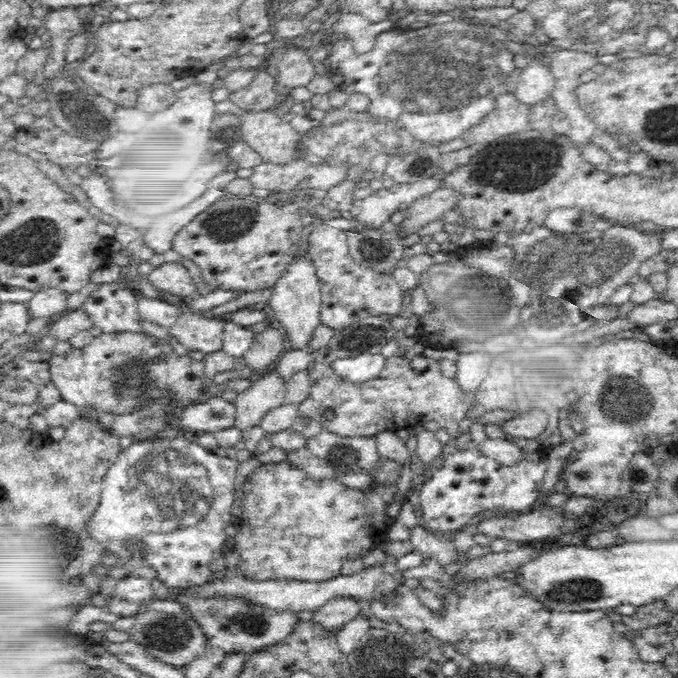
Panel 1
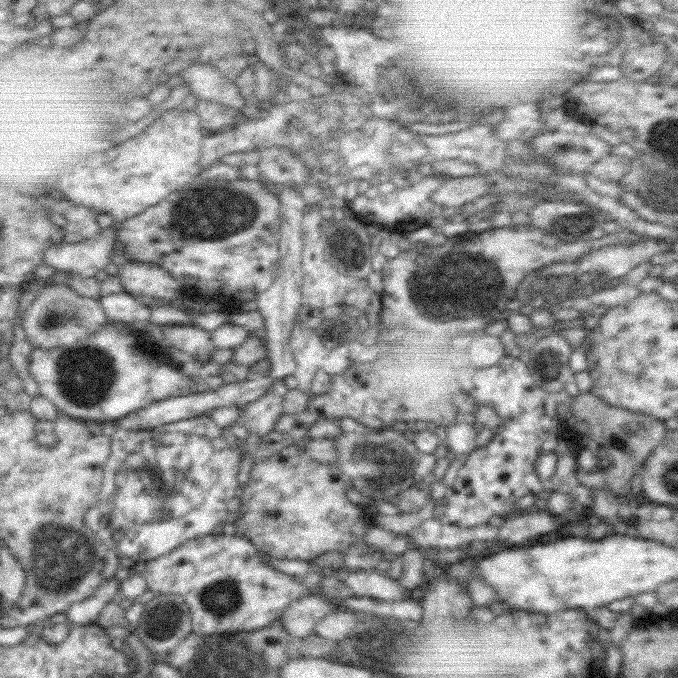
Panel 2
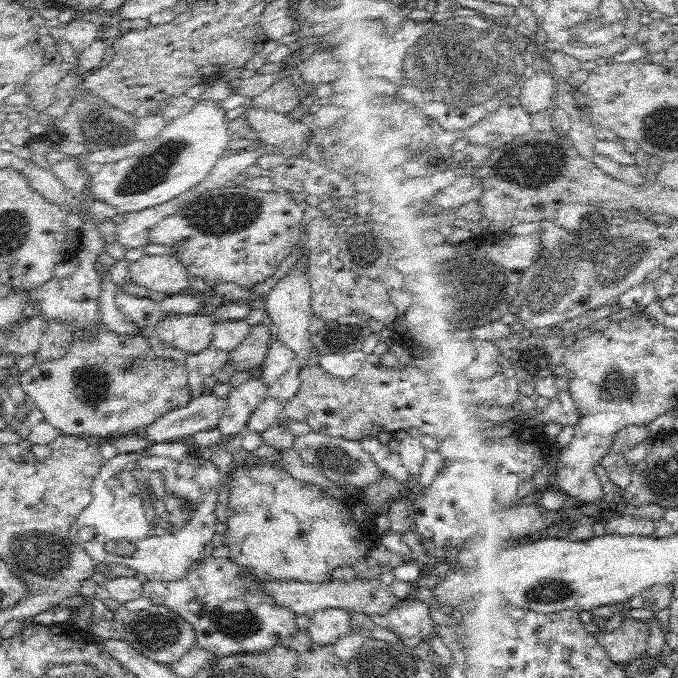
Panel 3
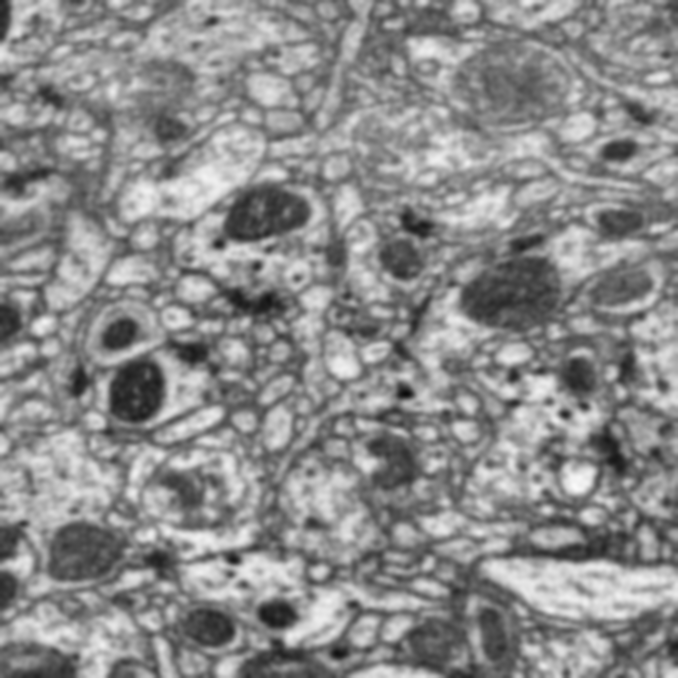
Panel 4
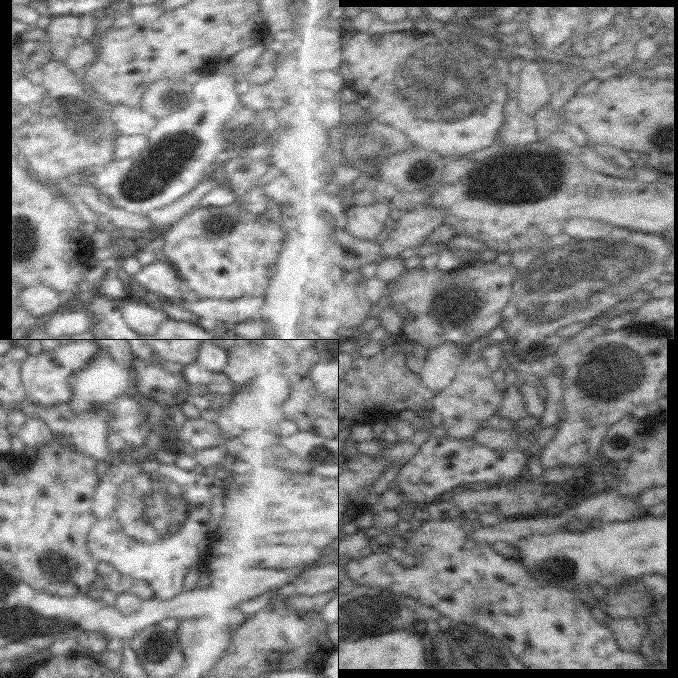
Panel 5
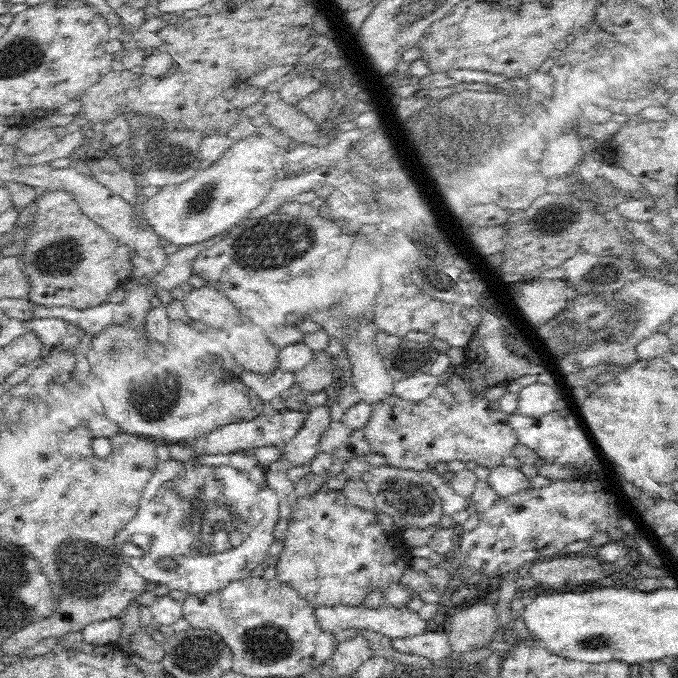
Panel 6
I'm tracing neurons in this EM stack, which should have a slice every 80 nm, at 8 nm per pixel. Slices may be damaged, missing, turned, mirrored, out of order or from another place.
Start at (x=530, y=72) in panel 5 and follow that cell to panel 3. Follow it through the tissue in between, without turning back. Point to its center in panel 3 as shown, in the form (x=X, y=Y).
(x=538, y=92)

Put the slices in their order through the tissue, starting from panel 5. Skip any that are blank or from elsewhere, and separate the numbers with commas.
5, 1, 3, 6, 2, 4

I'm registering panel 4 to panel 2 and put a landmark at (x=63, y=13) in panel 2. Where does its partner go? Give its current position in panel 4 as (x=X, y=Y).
(x=121, y=14)

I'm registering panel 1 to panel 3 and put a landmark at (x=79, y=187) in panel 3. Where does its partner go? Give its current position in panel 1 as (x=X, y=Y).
(x=102, y=194)

